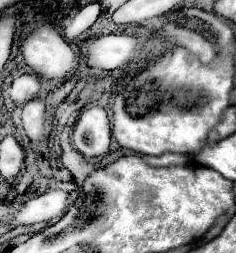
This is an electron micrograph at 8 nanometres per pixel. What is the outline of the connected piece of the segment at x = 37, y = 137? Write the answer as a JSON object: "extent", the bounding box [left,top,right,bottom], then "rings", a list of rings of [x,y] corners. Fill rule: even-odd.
{"extent":[23,99,47,143],"rings":[[[33,99],[23,107],[23,129],[27,133],[27,137],[31,139],[31,143],[39,143],[43,141],[47,127],[45,127],[45,103],[43,99]]]}

